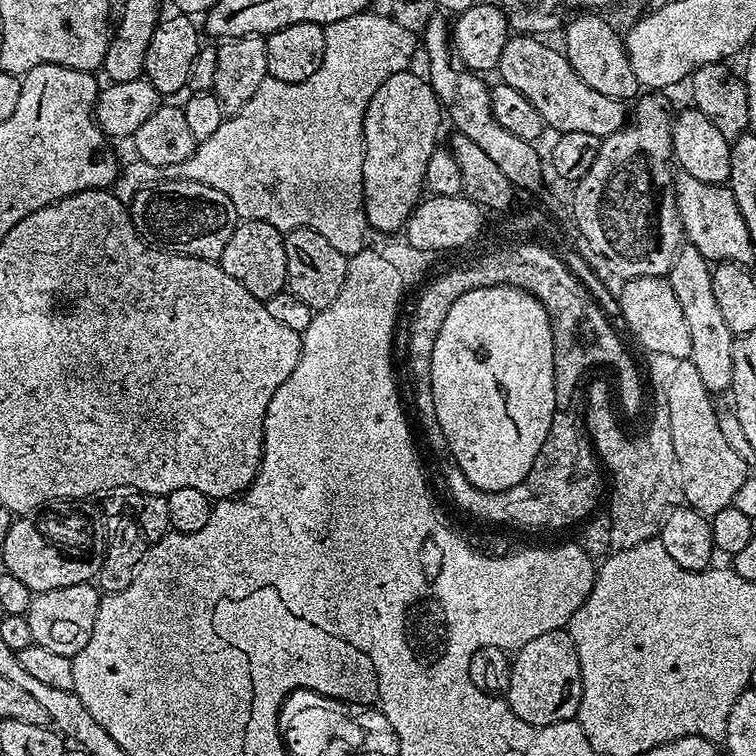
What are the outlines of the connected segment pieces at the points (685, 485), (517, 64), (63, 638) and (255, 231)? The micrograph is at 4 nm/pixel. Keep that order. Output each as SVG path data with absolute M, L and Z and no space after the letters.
M677 359L671 366L673 366L672 373L668 376L666 435L674 442L678 488L681 493L684 491L683 503L687 507L711 518L714 514L718 514L718 510L732 507L734 494L738 492L738 486L742 486L742 482L749 476L750 466L734 452L733 447L726 442L725 436L719 430L717 405L712 405L713 397L702 382L702 378L699 377L692 359Z
M513 35L505 42L498 65L499 79L523 94L538 110L549 129L556 128L557 133L582 130L601 138L614 134L626 123L625 101L606 98L598 90L590 90L582 78L570 66L563 51L543 44L543 39L535 35Z
M91 583L35 593L26 613L32 642L46 650L52 650L54 654L69 658L75 656L82 650L82 646L86 646L94 630L94 618L101 599L101 593Z
M245 220L237 223L222 250L218 263L226 274L230 274L230 278L234 278L234 282L246 286L250 295L262 301L285 291L288 283L284 236L279 228L261 220Z

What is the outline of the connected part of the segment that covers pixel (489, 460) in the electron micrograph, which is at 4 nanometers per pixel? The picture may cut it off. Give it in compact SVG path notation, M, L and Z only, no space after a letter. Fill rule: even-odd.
M495 284L489 288L472 289L468 293L462 293L454 304L446 310L445 320L442 322L441 329L438 330L437 337L434 338L433 356L430 358L430 382L433 388L434 411L437 415L438 426L441 427L442 434L445 436L446 452L458 470L466 476L473 486L482 491L508 491L512 487L523 485L527 475L530 474L530 468L534 465L534 458L538 458L538 450L542 450L542 442L546 442L546 434L550 430L550 422L557 410L556 395L554 394L554 338L552 337L552 327L550 326L550 318L546 314L546 310L536 301L535 296L531 296L529 292L524 292L521 288L511 288L508 284Z

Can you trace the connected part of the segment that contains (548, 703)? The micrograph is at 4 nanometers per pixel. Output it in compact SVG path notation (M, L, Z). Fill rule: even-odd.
M552 628L549 632L538 634L538 638L530 638L530 642L526 642L521 648L515 649L510 663L512 669L510 670L506 699L508 709L519 720L534 726L546 726L575 717L582 698L582 674L580 673L576 647L570 638L570 634L564 628Z

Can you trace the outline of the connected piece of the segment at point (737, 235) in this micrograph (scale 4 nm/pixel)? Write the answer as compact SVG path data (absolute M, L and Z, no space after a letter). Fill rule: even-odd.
M680 172L675 177L676 205L680 227L687 243L693 244L709 262L751 265L754 242L746 230L742 206L734 198L731 187L710 182L698 182L690 174Z

